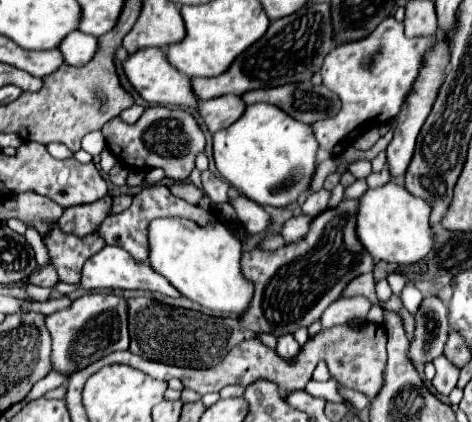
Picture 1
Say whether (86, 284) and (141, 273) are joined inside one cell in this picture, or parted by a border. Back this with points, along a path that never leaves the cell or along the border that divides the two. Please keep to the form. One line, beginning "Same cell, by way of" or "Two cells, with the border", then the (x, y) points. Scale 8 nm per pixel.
Same cell, by way of (88, 284), (105, 268)

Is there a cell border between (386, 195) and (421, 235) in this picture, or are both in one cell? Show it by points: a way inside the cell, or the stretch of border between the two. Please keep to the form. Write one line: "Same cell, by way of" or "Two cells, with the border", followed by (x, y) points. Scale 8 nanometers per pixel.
Same cell, by way of (400, 213)

